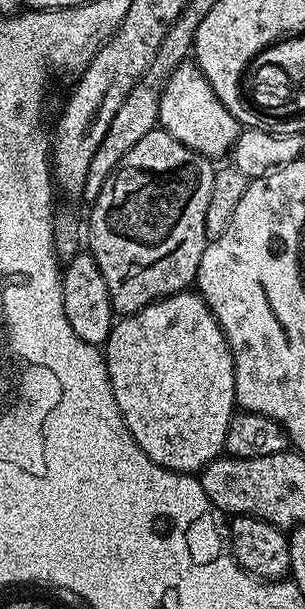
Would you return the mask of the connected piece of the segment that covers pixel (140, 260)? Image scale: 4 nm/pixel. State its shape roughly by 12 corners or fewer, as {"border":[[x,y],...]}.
{"border":[[145,133],[85,219],[122,317],[188,290],[216,164]]}

